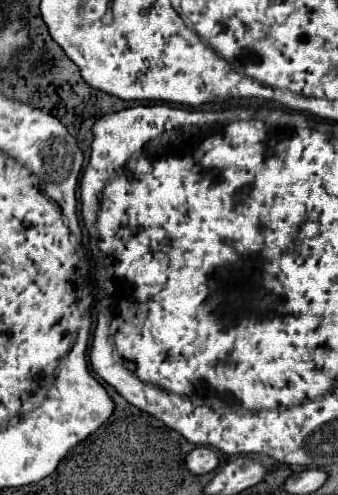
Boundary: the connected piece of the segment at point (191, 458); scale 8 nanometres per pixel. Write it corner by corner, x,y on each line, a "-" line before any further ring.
196,447
186,455
186,467
192,475
206,475
218,467
218,455
208,447

